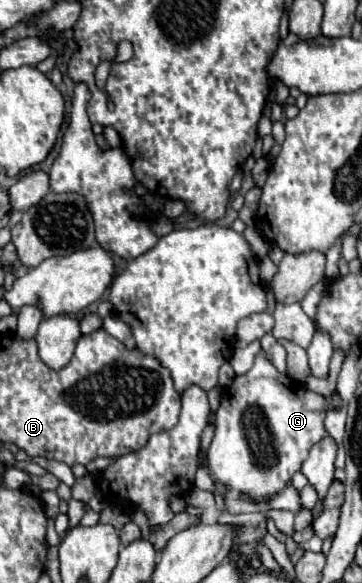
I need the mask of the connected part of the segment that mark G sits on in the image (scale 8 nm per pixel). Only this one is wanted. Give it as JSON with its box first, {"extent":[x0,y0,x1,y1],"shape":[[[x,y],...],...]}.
{"extent":[207,351,341,499],"shape":[[[259,351],[253,367],[245,375],[235,377],[235,381],[221,395],[221,405],[215,415],[215,435],[207,449],[209,475],[217,483],[223,483],[227,489],[239,491],[249,499],[265,499],[279,493],[299,471],[303,459],[307,457],[307,451],[321,439],[329,437],[323,421],[327,411],[337,407],[341,407],[339,393],[333,393],[329,399],[325,399],[323,395],[309,391],[291,377],[279,373],[265,357],[265,353]]]}

